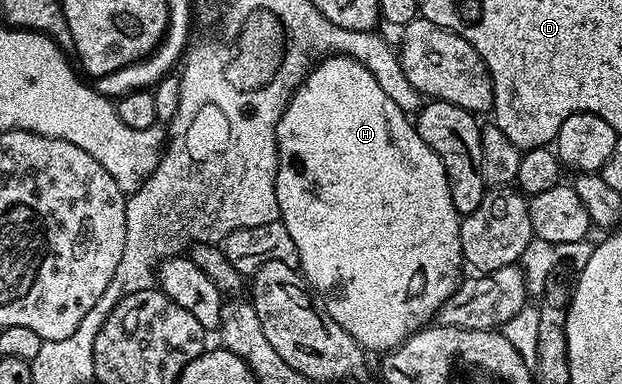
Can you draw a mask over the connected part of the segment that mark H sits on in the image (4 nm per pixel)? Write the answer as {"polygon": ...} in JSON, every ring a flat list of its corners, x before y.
{"polygon":[[328,54,321,60,324,61,321,64,319,61,304,77,303,82,296,87,276,127,276,153,278,154,276,197,280,207,278,219,286,226,286,230,290,230,290,238,294,238,294,246,300,255,298,268,307,287,317,297,324,296,322,308,327,319,333,325,336,323,340,327,337,329,343,335,357,340,361,348,369,353,383,354,406,342,421,328,431,325,441,306,446,302,446,298,450,298,456,292,456,287,462,279,460,271,465,271,466,268,460,241,462,217,454,210,446,170,438,154,434,154,434,150,430,150,430,146,422,142,409,113,404,112,398,106,398,102,394,102,394,98,386,94,386,90,382,90,378,78,374,78,374,74,370,74,366,65,358,62,353,56]]}

